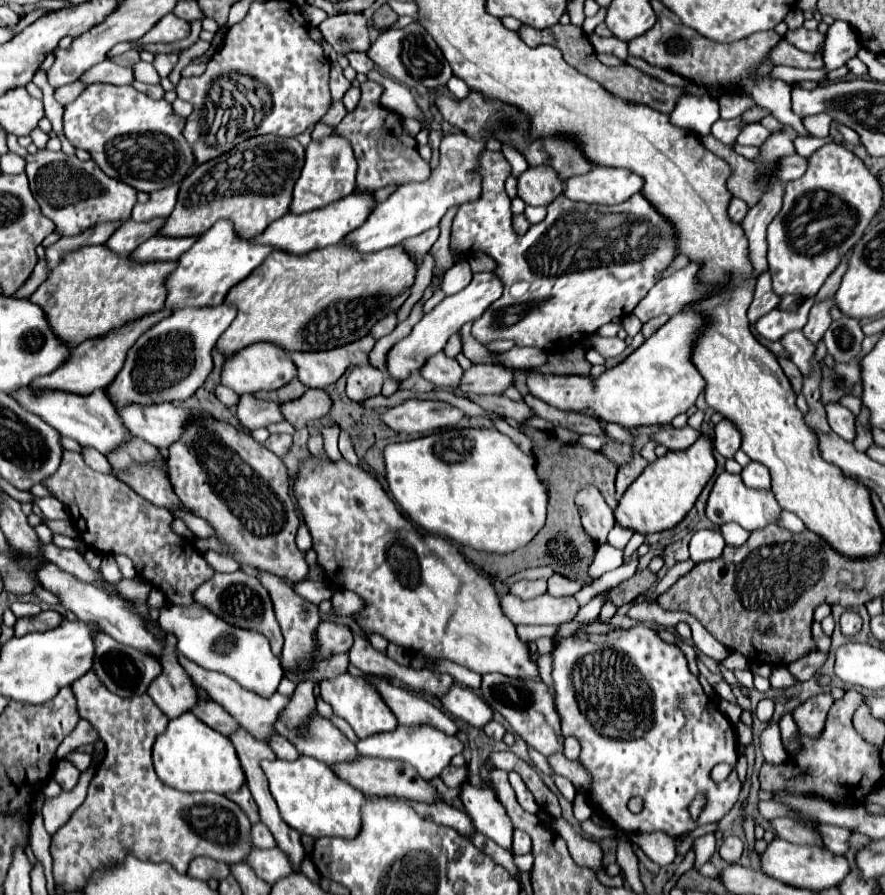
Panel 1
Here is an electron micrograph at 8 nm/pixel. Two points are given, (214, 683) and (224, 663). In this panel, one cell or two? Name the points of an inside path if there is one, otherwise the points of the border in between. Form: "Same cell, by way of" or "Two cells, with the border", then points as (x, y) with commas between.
Two cells, with the border (179, 655), (192, 661), (192, 664), (197, 664), (198, 668), (226, 675), (228, 678), (236, 681), (243, 689), (268, 698)

